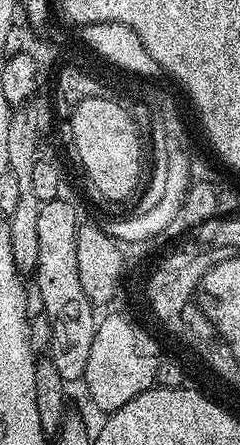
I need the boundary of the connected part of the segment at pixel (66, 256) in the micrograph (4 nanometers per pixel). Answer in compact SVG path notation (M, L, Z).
M48 201L41 204L37 220L37 244L39 259L38 295L50 322L50 343L54 348L48 351L48 358L54 362L60 377L67 385L81 380L86 374L88 349L92 349L92 337L96 326L95 308L80 286L80 268L76 265L76 237L80 216L72 211L65 201Z

